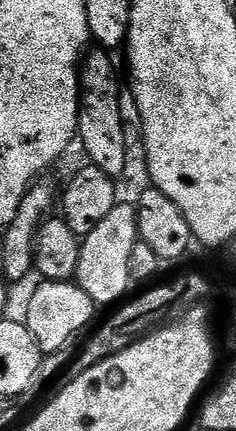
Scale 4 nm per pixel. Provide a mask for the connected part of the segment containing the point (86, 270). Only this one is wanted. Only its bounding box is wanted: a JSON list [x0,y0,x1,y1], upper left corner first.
[74,203,138,306]

